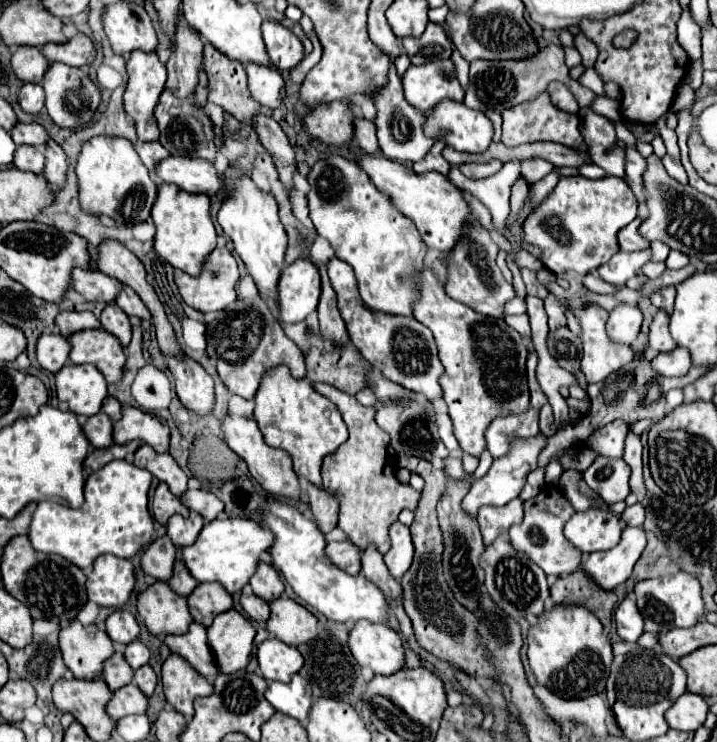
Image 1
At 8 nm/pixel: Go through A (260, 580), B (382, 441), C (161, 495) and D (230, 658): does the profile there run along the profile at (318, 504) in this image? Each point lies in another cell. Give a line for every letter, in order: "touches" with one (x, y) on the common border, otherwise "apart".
A: apart
B: touches (337, 501)
C: apart
D: apart

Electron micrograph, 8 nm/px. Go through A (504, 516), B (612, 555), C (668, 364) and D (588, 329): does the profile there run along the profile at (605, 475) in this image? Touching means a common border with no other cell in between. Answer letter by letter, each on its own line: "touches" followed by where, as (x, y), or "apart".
A: apart
B: apart
C: apart
D: apart

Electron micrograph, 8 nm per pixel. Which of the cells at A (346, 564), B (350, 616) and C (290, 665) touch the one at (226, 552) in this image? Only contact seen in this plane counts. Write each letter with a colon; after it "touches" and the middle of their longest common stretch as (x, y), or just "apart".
A: apart
B: touches (270, 531)
C: apart

